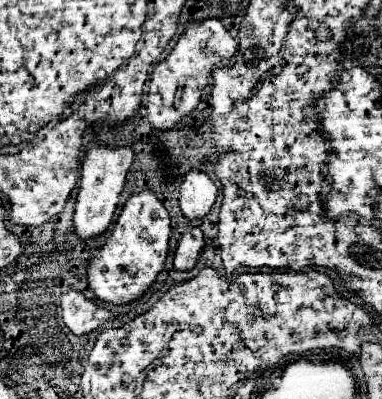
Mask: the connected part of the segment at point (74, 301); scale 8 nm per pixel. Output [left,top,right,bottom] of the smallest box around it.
[61,289,115,335]

